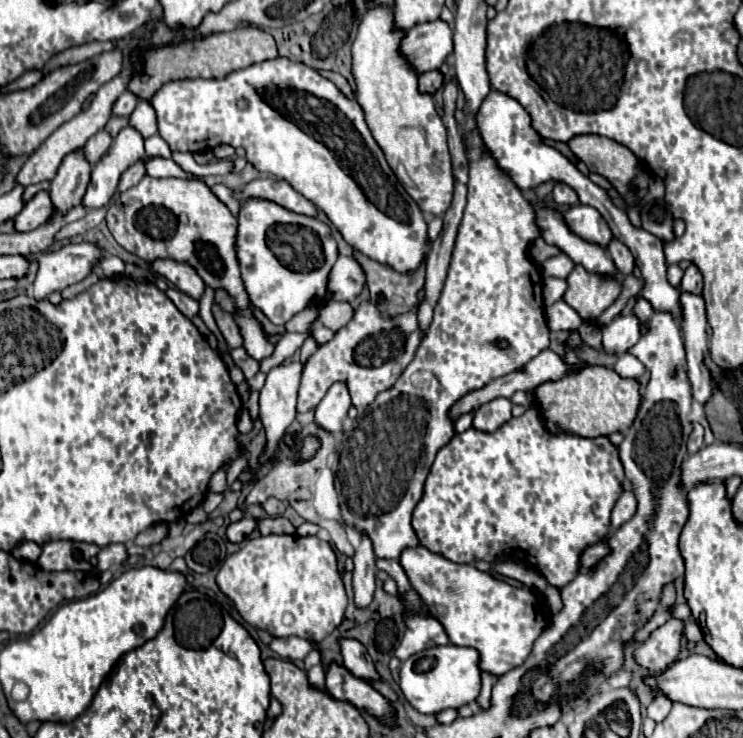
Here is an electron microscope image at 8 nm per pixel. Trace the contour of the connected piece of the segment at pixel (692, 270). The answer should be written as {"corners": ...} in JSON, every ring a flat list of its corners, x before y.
{"corners":[[690,266,690,268,684,272,680,290,682,290,682,292,702,294,702,274,700,274,700,270,698,270,696,266]]}

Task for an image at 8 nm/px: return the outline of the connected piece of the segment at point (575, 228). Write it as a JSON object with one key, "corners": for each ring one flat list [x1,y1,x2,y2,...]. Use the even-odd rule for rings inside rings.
{"corners":[[576,204,574,208,566,210,562,216,570,232,574,232,576,236,582,236,582,240,590,240,590,244,602,244,602,248,606,248,606,244,614,240,610,226,602,218,602,214,592,206]]}

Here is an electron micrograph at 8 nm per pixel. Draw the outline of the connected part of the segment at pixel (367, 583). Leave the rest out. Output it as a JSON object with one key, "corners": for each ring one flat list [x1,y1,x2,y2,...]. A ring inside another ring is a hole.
{"corners":[[360,534,360,544,354,554,354,602,364,608,372,602,376,580,376,556,370,544,370,536]]}

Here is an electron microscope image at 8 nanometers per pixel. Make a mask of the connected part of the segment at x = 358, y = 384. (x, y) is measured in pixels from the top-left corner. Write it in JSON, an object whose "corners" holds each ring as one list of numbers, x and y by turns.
{"corners":[[362,302,354,318,342,330,338,330,330,342,322,344,304,364,298,390,298,412,314,410,334,382,346,384,356,410,370,406,380,392,396,384,400,374,412,362,420,340,422,334,416,324,416,310,392,320,382,320,370,302]]}

